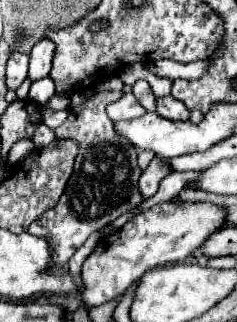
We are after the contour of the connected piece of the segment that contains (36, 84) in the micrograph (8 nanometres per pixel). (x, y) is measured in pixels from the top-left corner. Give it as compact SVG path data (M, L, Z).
M49 77L33 81L33 85L29 89L29 101L37 107L45 105L53 95L55 95L55 87L53 87L53 81Z

